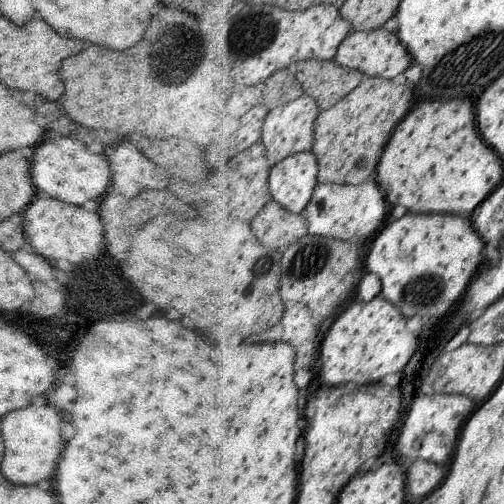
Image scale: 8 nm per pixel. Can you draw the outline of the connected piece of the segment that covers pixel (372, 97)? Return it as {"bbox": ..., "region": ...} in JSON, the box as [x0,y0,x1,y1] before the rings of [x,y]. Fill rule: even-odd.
{"bbox":[313,76,414,185],"region":[[[368,76],[334,108],[322,111],[313,151],[321,167],[319,182],[360,185],[375,178],[395,130],[412,111],[412,102],[414,90],[408,84],[398,86],[394,79]]]}

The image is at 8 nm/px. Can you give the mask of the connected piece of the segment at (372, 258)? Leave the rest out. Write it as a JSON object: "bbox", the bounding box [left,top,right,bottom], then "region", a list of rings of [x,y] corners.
{"bbox":[368,214,482,319],"region":[[[408,214],[402,220],[392,222],[383,228],[372,246],[368,256],[368,272],[382,276],[384,280],[383,296],[402,308],[402,313],[408,319],[414,316],[440,318],[450,312],[450,308],[466,294],[466,286],[474,278],[478,266],[482,264],[482,240],[472,230],[473,222],[462,216],[448,214]]]}

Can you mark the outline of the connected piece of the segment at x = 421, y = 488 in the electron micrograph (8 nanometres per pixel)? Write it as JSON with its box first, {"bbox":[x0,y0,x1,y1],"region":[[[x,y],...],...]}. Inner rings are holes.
{"bbox":[407,460,446,498],"region":[[[418,460],[407,472],[407,491],[416,498],[426,498],[426,494],[434,492],[446,480],[446,470],[440,464],[428,460]]]}

